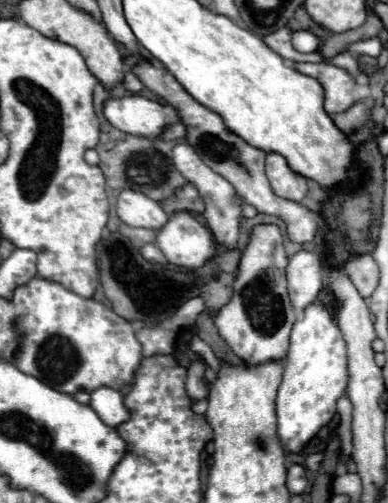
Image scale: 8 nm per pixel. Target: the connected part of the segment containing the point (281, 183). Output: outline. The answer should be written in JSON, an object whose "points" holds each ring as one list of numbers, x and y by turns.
{"points":[[269,153,267,155,267,165,265,165,265,173,269,177,271,189,275,195,289,199,289,201,303,201,307,195,307,179,293,173,287,163,285,157,277,155,277,153]]}

